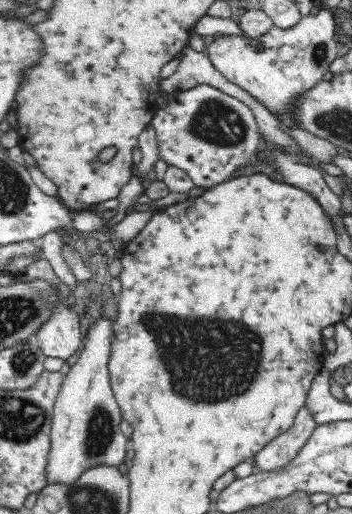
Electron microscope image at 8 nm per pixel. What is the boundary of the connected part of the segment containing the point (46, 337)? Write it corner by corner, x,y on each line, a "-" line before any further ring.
64,305
57,308
53,320
49,320
36,337
36,344
47,358
66,362
79,353
82,342
83,335
79,331
76,314

